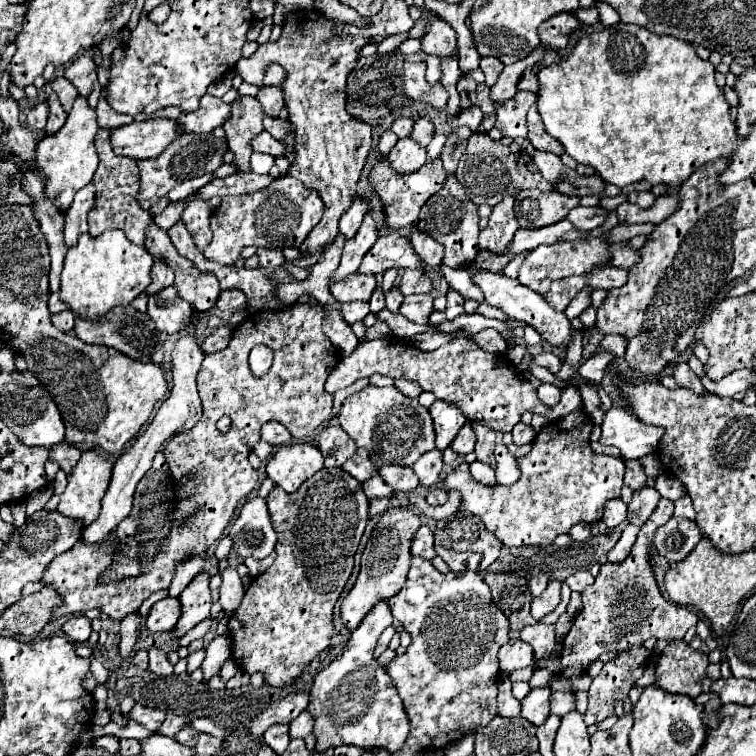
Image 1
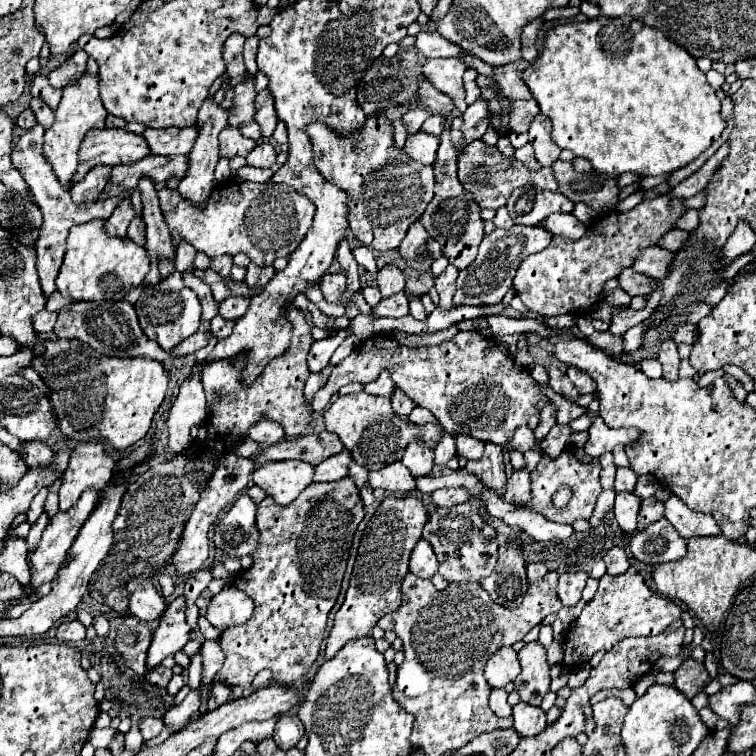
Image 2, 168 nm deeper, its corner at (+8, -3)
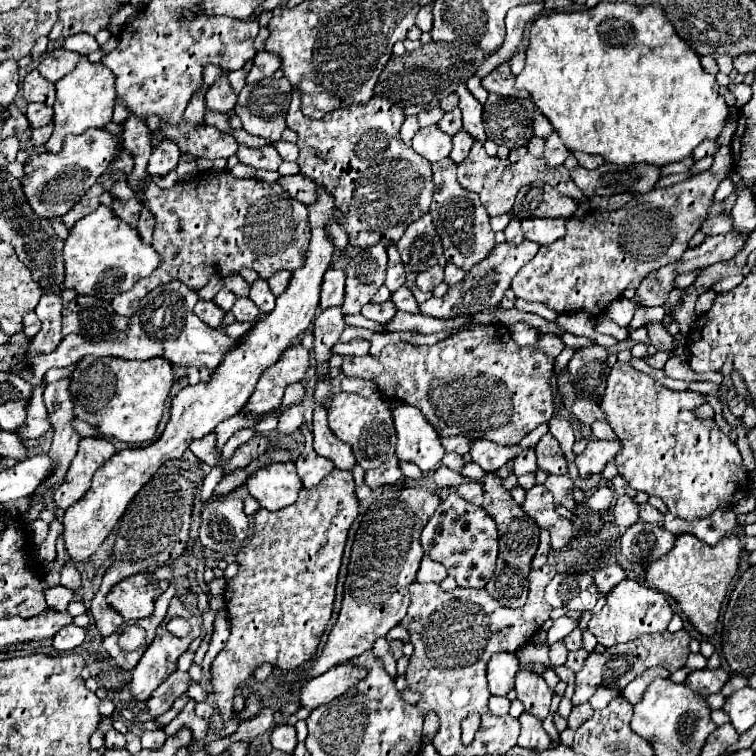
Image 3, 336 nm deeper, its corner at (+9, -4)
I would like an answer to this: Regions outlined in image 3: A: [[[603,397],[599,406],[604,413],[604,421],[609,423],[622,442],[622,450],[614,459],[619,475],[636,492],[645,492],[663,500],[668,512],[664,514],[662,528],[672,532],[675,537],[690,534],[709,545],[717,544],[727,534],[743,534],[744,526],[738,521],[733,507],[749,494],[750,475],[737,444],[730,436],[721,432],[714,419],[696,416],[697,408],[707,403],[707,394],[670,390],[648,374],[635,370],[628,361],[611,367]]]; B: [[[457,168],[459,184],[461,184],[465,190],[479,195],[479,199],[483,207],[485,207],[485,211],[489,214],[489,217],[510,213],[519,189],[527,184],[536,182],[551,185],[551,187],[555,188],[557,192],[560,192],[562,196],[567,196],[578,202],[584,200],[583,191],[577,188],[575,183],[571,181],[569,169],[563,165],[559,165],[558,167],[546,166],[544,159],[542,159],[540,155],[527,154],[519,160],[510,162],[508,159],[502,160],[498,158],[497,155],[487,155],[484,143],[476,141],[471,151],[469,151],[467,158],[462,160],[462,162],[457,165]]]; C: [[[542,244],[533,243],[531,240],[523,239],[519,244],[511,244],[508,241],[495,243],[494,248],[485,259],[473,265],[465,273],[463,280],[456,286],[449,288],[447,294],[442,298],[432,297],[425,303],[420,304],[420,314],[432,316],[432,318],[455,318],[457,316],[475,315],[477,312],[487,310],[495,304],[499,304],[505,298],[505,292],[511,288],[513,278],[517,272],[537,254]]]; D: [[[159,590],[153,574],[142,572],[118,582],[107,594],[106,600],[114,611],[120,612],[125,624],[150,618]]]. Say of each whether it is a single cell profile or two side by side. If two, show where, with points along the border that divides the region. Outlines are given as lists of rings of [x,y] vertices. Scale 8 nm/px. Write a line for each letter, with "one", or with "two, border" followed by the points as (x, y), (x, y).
A: two, border (732, 508), (717, 508), (708, 516), (690, 520), (668, 512)
B: one
C: one
D: one

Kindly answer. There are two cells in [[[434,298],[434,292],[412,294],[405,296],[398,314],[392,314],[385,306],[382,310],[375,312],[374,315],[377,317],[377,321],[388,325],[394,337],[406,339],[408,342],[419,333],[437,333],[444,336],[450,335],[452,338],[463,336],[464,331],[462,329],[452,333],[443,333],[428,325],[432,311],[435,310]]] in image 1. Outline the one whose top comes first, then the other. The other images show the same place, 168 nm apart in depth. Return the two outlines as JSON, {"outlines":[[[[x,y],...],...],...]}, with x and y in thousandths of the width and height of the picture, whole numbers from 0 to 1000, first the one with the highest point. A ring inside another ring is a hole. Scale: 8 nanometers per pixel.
{"outlines":[[[[574,386],[554,388],[536,392],[528,413],[549,429],[567,429],[567,421],[574,411]]],[[[511,405],[505,410],[496,413],[495,417],[499,419],[499,425],[508,426],[513,430],[521,446],[526,446],[533,450],[537,448],[540,452],[548,446],[548,443],[554,440],[578,440],[587,444],[595,443],[598,447],[614,443],[614,438],[611,435],[598,440],[586,440],[573,435],[566,429],[549,429],[545,425],[541,425],[540,421],[537,422],[536,418],[532,418],[532,414],[529,413],[526,415],[519,415]]]]}

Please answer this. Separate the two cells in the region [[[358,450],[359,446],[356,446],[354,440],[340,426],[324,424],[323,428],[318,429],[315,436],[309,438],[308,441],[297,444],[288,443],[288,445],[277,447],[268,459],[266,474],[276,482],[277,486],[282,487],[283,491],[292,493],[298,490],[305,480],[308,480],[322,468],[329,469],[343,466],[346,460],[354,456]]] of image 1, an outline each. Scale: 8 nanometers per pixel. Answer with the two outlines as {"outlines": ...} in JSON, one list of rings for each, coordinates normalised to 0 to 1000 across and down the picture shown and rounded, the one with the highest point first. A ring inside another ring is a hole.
{"outlines":[[[[429,561],[407,585],[417,586],[423,593],[434,620],[454,616],[475,595],[475,590],[450,563]]],[[[407,583],[369,590],[356,604],[352,627],[377,651],[390,651],[403,635],[430,619],[427,601]]]]}

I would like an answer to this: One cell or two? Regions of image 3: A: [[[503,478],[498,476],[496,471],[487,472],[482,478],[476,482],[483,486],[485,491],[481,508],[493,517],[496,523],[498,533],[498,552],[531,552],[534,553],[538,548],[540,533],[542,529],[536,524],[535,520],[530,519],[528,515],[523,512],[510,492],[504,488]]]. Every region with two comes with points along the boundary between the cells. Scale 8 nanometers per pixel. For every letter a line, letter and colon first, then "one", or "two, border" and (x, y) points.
A: one

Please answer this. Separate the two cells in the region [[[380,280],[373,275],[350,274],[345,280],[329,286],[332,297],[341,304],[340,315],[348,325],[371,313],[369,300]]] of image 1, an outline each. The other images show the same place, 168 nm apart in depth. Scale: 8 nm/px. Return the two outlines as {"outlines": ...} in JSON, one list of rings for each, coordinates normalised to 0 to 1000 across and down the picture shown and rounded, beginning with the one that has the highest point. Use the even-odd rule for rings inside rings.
{"outlines":[[[[463,362],[456,370],[446,372],[435,378],[439,393],[450,402],[456,399],[488,399],[503,370],[493,364]]],[[[470,398],[451,402],[450,417],[460,430],[480,423],[488,414],[491,414],[488,399]]]]}

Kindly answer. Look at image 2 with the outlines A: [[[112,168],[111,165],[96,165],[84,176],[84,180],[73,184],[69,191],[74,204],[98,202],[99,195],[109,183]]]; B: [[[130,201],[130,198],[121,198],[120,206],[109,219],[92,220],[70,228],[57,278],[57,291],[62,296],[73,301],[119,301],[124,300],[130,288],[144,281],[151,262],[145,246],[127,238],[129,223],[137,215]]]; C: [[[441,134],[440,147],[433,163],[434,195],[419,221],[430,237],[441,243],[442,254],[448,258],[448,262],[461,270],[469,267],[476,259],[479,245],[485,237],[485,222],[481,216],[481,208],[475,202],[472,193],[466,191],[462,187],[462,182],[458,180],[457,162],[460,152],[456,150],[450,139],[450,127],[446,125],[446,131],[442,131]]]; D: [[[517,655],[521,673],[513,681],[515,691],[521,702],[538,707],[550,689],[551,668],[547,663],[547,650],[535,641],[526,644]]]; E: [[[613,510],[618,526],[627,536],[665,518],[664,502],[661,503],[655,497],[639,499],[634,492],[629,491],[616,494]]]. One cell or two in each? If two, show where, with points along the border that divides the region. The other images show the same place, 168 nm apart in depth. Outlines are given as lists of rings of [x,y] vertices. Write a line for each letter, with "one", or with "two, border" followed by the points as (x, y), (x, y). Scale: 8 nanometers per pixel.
A: one
B: two, border (104, 221), (104, 229), (108, 233), (120, 238), (126, 238)
C: one
D: one
E: two, border (641, 499), (636, 521), (637, 529)

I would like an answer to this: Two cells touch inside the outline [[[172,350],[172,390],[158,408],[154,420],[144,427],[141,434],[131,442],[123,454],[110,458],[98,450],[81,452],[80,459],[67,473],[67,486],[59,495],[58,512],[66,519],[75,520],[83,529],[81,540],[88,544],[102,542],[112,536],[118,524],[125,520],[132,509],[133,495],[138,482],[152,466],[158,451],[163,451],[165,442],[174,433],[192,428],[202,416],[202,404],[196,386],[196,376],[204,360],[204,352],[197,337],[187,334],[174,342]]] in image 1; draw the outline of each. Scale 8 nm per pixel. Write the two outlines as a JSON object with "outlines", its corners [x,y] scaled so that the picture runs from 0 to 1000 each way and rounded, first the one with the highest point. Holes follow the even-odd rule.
{"outlines":[[[[247,442],[230,452],[228,463],[228,516],[209,540],[204,556],[190,565],[187,574],[173,585],[163,601],[151,606],[148,628],[138,657],[134,663],[134,675],[130,684],[110,700],[107,714],[116,720],[135,717],[136,713],[148,709],[156,693],[165,688],[175,673],[176,655],[183,638],[188,635],[193,624],[201,616],[202,606],[209,597],[216,597],[218,585],[226,582],[230,573],[246,570],[254,566],[267,550],[267,534],[259,511],[259,497],[270,476],[270,466],[261,446]]],[[[123,593],[107,598],[102,614],[89,626],[89,643],[78,655],[77,677],[87,687],[99,688],[107,700],[120,693],[134,675],[134,663],[146,638],[149,612],[151,608],[146,603],[134,601]]]]}

